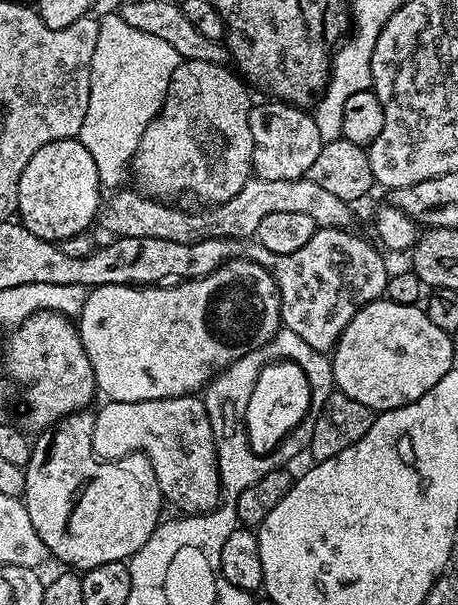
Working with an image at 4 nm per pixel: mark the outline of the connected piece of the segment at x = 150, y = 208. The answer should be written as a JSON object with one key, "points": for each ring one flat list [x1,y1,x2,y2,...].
{"points":[[255,177,247,181,233,199,220,205,199,207,196,213,187,209,178,209,175,203,168,203,163,199,148,197,142,191,134,188,124,188,115,191,111,198,106,198,101,209,101,225,115,237,140,237,141,239,169,239,169,243,197,243,214,237,229,237,232,239,254,238,261,219,273,215,273,211,297,211,301,215,309,215,313,223,320,229,346,229,352,223,351,209,348,202,337,199,337,195,330,194,313,183,308,177,297,179,261,179]]}

